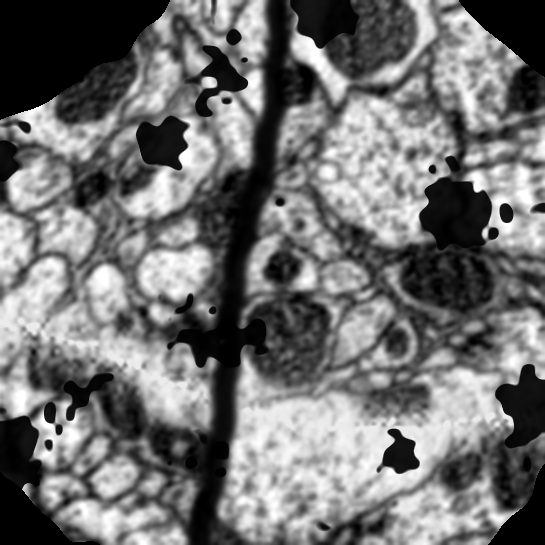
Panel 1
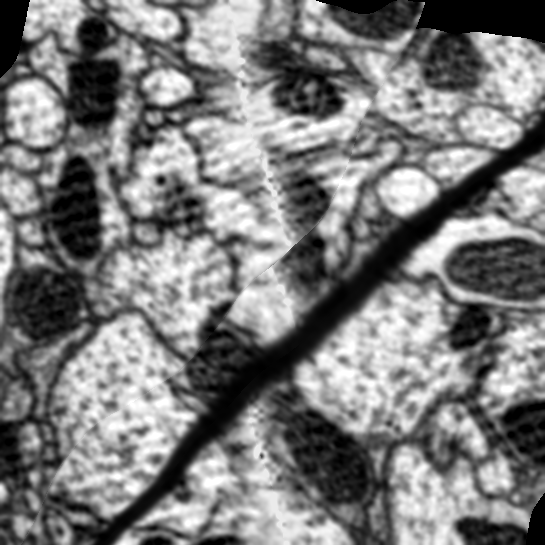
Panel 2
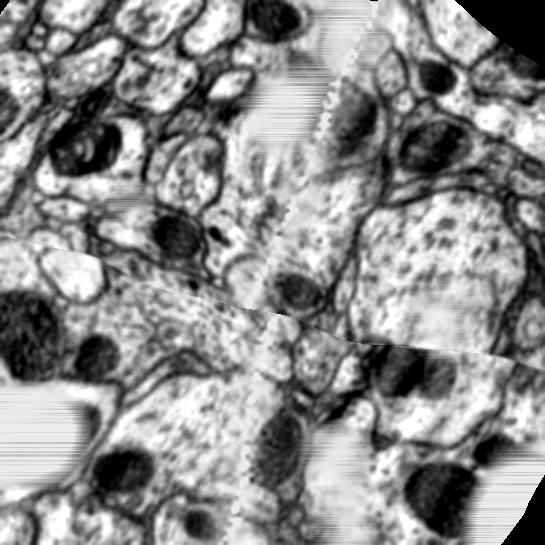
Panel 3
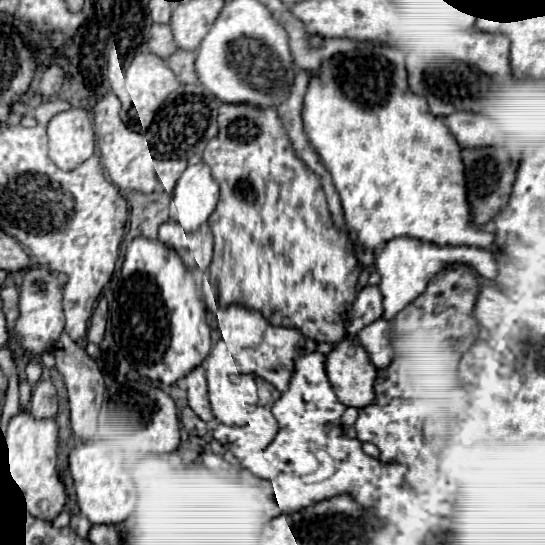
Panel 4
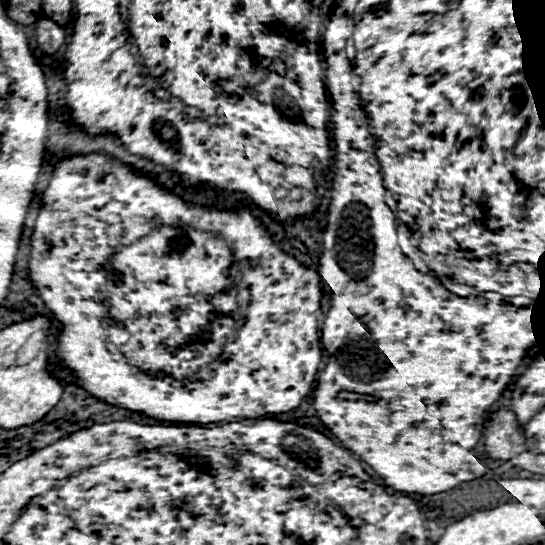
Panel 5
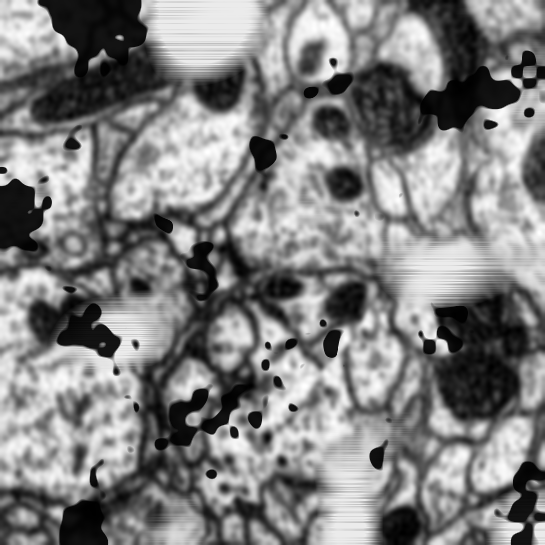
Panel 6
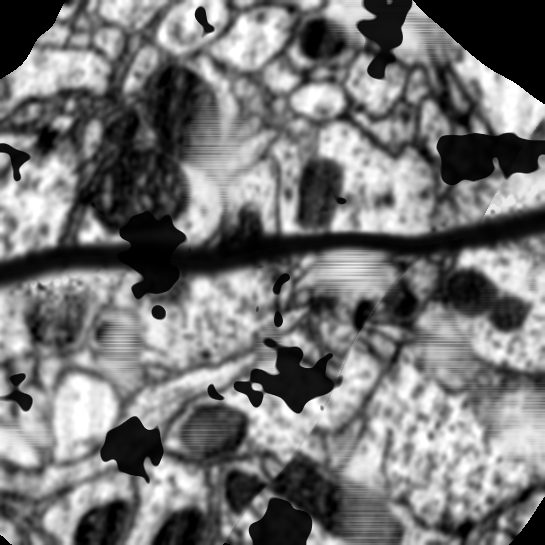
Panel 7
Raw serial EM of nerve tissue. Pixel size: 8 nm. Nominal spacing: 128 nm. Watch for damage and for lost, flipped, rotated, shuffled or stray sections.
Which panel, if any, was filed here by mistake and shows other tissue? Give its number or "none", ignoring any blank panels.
5

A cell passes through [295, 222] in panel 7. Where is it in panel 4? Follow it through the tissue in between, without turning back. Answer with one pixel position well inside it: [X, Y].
[306, 415]

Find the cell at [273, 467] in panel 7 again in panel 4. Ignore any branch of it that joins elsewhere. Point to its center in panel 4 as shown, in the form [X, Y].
[469, 130]

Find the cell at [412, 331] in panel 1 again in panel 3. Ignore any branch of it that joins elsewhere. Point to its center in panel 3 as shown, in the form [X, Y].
[349, 378]

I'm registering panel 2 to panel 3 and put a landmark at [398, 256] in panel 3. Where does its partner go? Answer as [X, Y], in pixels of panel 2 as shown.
[133, 379]

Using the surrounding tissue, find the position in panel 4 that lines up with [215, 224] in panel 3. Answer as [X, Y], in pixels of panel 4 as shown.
[288, 398]

